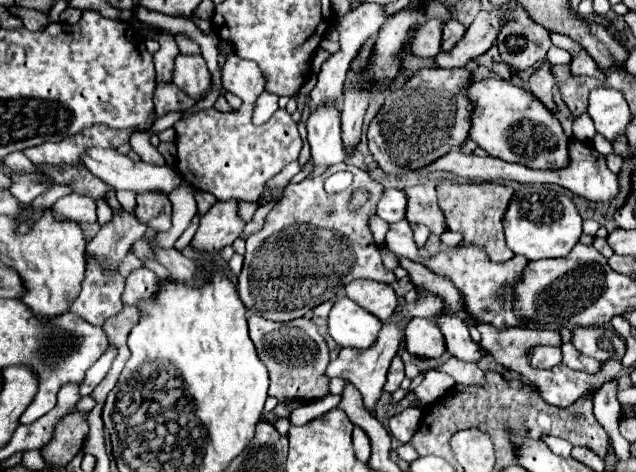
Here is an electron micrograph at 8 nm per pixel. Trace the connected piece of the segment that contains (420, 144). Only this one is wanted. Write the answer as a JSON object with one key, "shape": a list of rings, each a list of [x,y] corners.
{"shape":[[[424,68],[410,76],[402,86],[390,90],[378,114],[368,126],[368,148],[378,166],[386,174],[400,176],[406,172],[418,172],[418,168],[424,168],[450,150],[460,148],[462,142],[468,138],[470,114],[474,110],[474,104],[468,98],[468,88],[472,82],[472,72],[466,68]]]}

